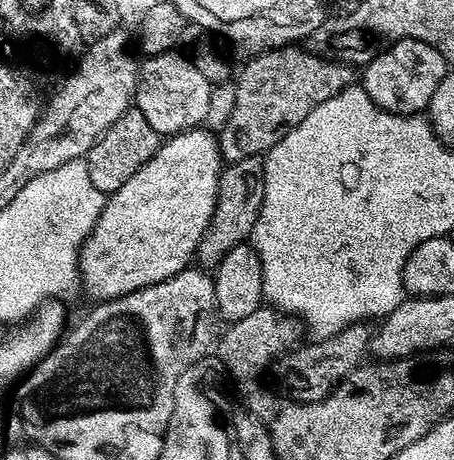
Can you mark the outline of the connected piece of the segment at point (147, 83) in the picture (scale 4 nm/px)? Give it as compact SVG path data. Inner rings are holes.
M173 50L144 58L139 63L139 78L135 80L134 106L138 107L141 113L145 113L145 121L149 121L149 125L153 125L153 129L157 129L161 137L196 130L204 124L205 112L209 110L209 93L213 84L201 77L197 65L193 65L186 54L179 54L178 50Z

